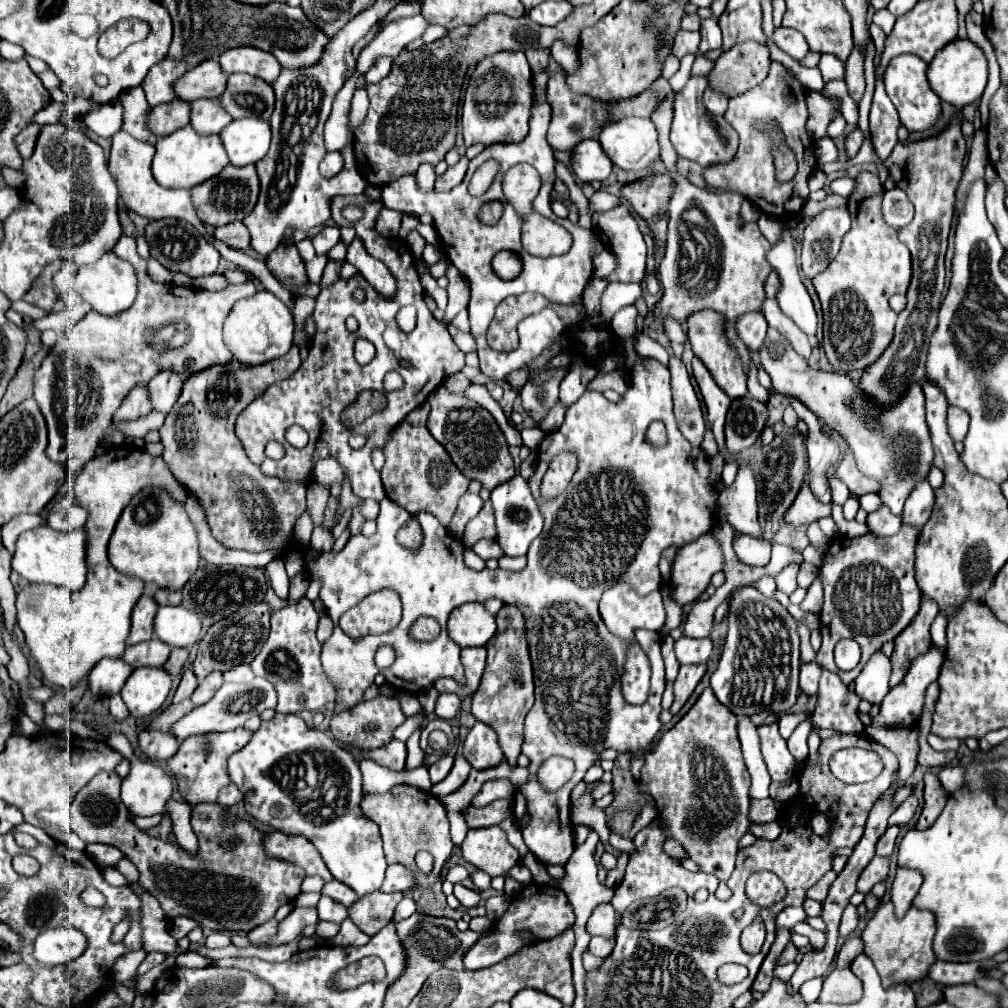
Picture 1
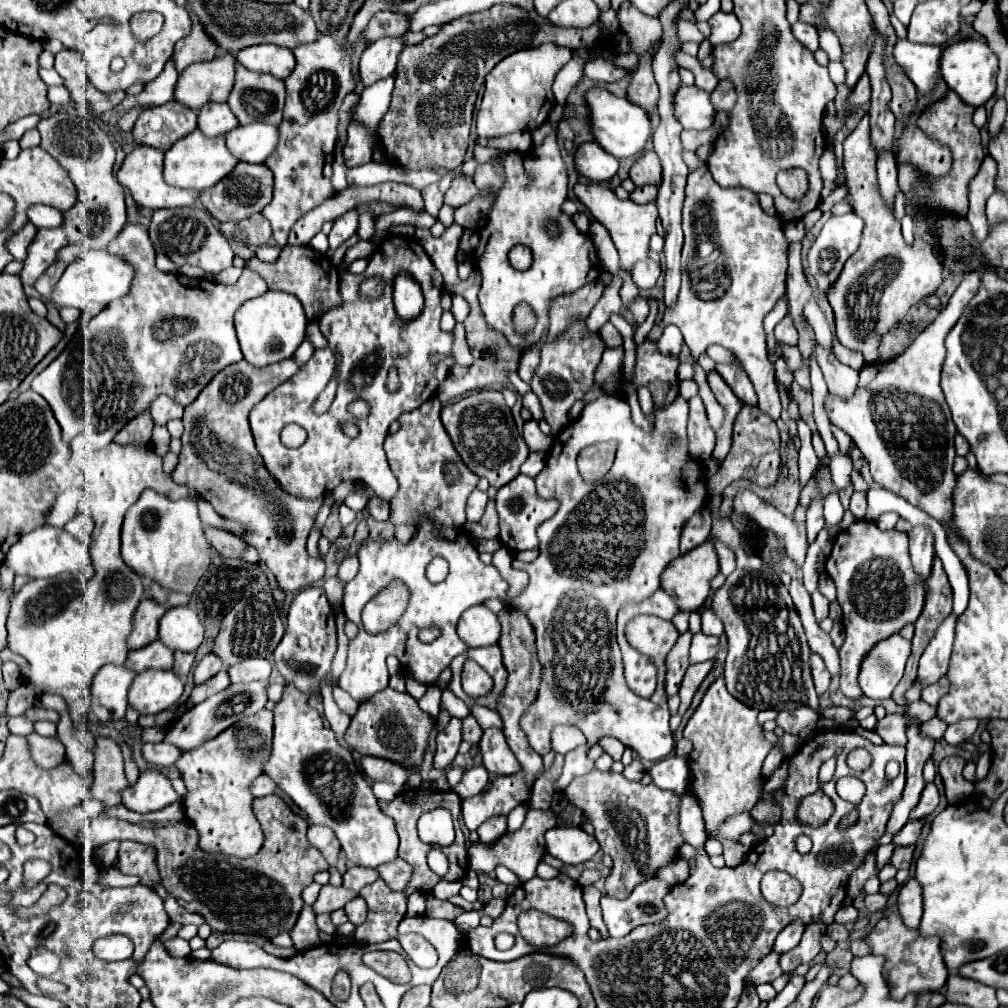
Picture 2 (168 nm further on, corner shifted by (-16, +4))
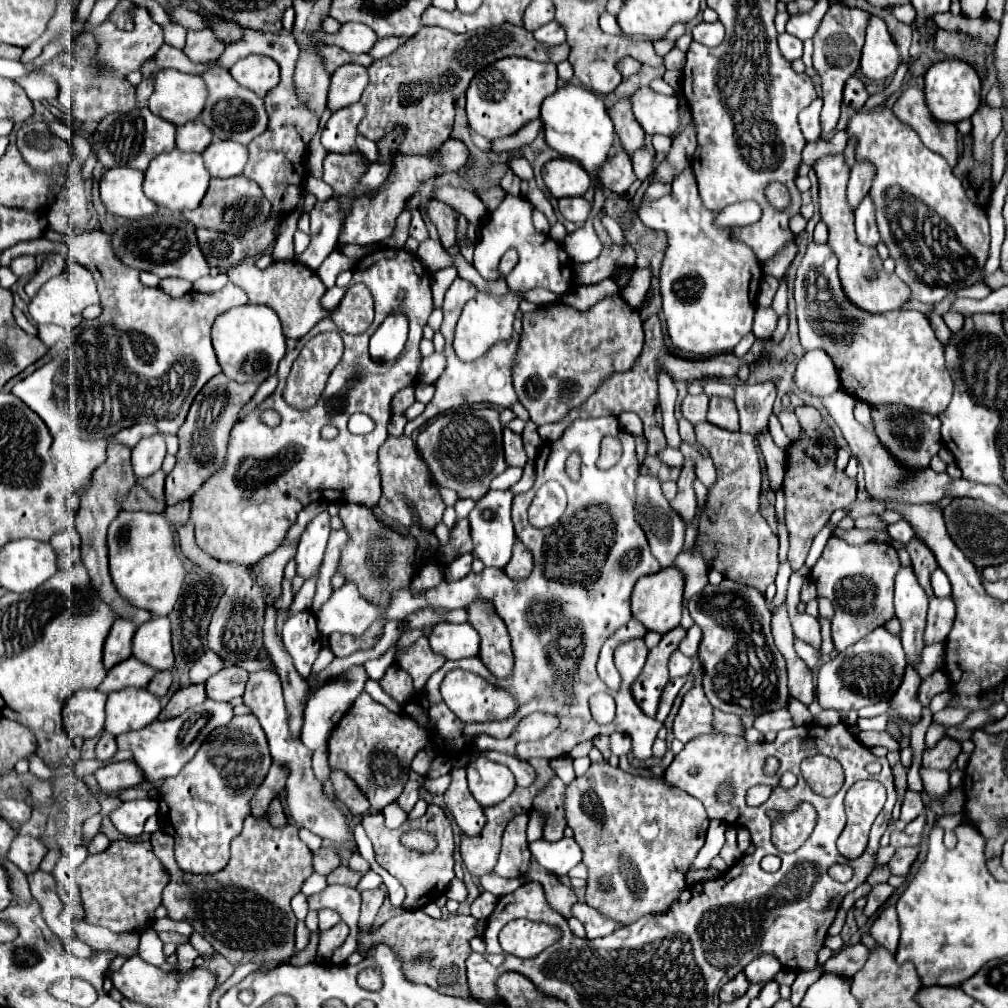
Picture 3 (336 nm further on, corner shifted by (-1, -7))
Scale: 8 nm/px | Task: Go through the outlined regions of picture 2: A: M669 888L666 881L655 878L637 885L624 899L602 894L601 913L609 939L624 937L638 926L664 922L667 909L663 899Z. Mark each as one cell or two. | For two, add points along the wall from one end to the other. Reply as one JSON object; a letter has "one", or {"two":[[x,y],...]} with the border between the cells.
{"A":"one"}

